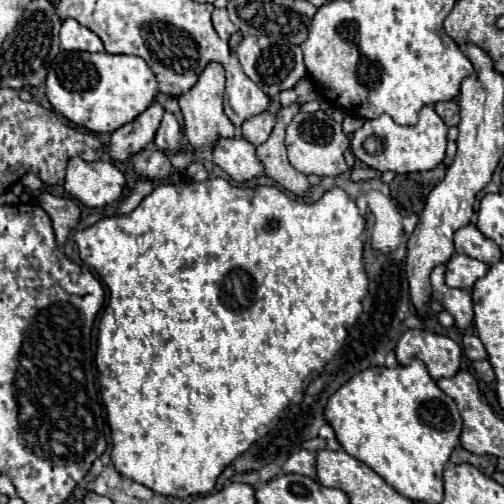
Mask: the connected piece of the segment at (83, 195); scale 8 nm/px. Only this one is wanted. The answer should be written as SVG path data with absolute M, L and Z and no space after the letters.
M72 158L66 168L64 188L88 208L102 208L122 198L124 174L112 162L84 162Z

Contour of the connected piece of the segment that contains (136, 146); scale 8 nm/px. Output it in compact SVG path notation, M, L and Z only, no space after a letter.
M154 102L138 118L114 130L110 136L110 144L108 144L112 160L126 162L130 156L144 150L154 140L162 114L164 114L164 108L158 102Z

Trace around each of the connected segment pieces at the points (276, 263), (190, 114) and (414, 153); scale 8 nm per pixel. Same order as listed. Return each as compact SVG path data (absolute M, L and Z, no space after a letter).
M224 178L158 184L156 190L150 192L128 216L108 216L94 226L76 232L74 242L78 244L80 258L96 270L110 290L110 302L102 312L98 326L96 366L100 372L100 394L112 436L114 468L122 476L162 496L186 498L212 492L222 470L254 442L266 436L272 422L286 406L290 406L290 402L294 402L294 398L304 396L304 390L312 382L314 374L334 358L348 336L348 328L362 314L362 300L368 294L368 276L362 266L362 232L364 218L360 216L356 202L342 188L332 188L318 202L300 202L288 198L274 186L232 186Z
M216 62L208 64L206 70L200 74L196 86L186 94L178 96L180 110L184 114L184 136L194 148L194 152L212 150L212 142L216 138L234 138L234 124L226 118L222 108L222 94L224 94L224 68Z
M424 106L420 110L416 126L398 126L390 116L382 114L380 118L366 120L364 126L352 134L350 146L358 160L378 172L392 170L396 174L408 174L434 170L446 152L446 126L434 112L434 106Z

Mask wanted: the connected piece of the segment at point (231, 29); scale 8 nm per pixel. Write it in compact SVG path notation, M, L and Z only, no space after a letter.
M216 8L214 12L212 12L212 24L214 24L214 28L216 28L216 32L218 32L218 36L222 38L222 40L230 40L230 36L232 34L236 34L238 32L238 28L230 22L230 18L228 18L228 12L224 10L224 8Z

